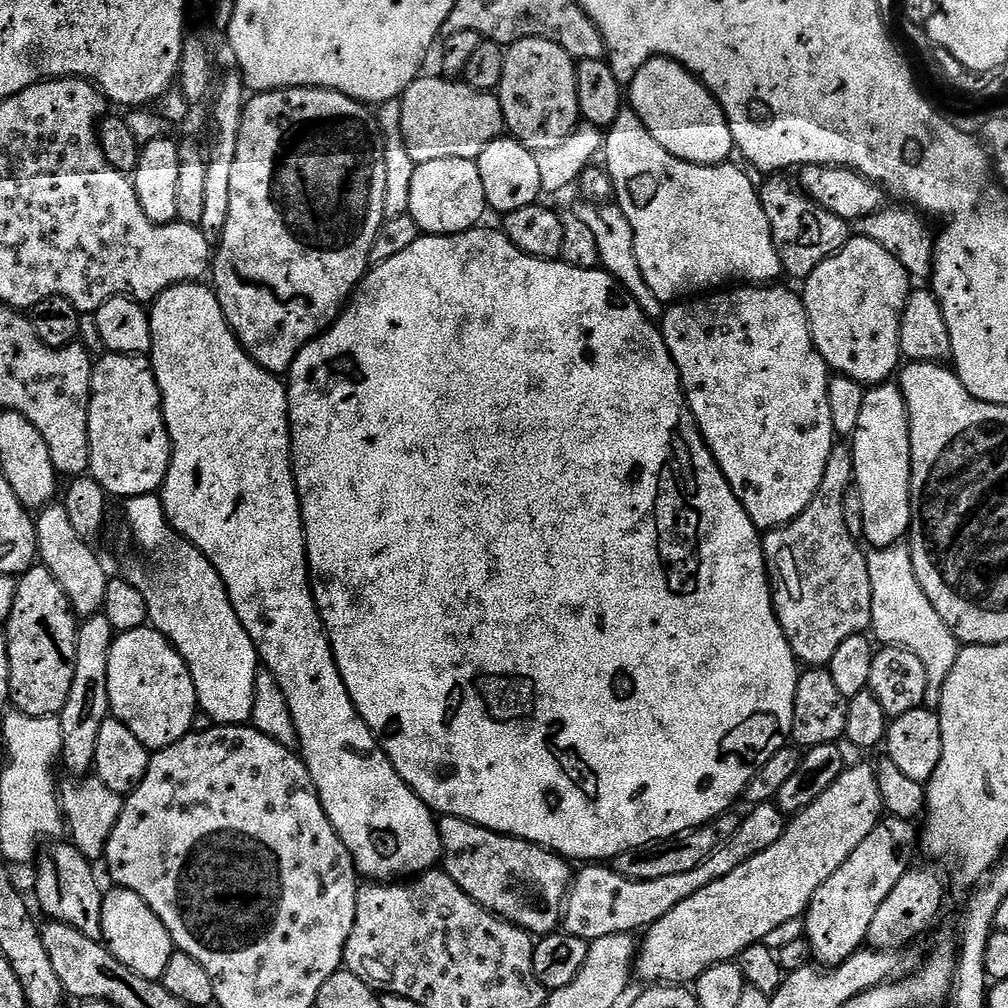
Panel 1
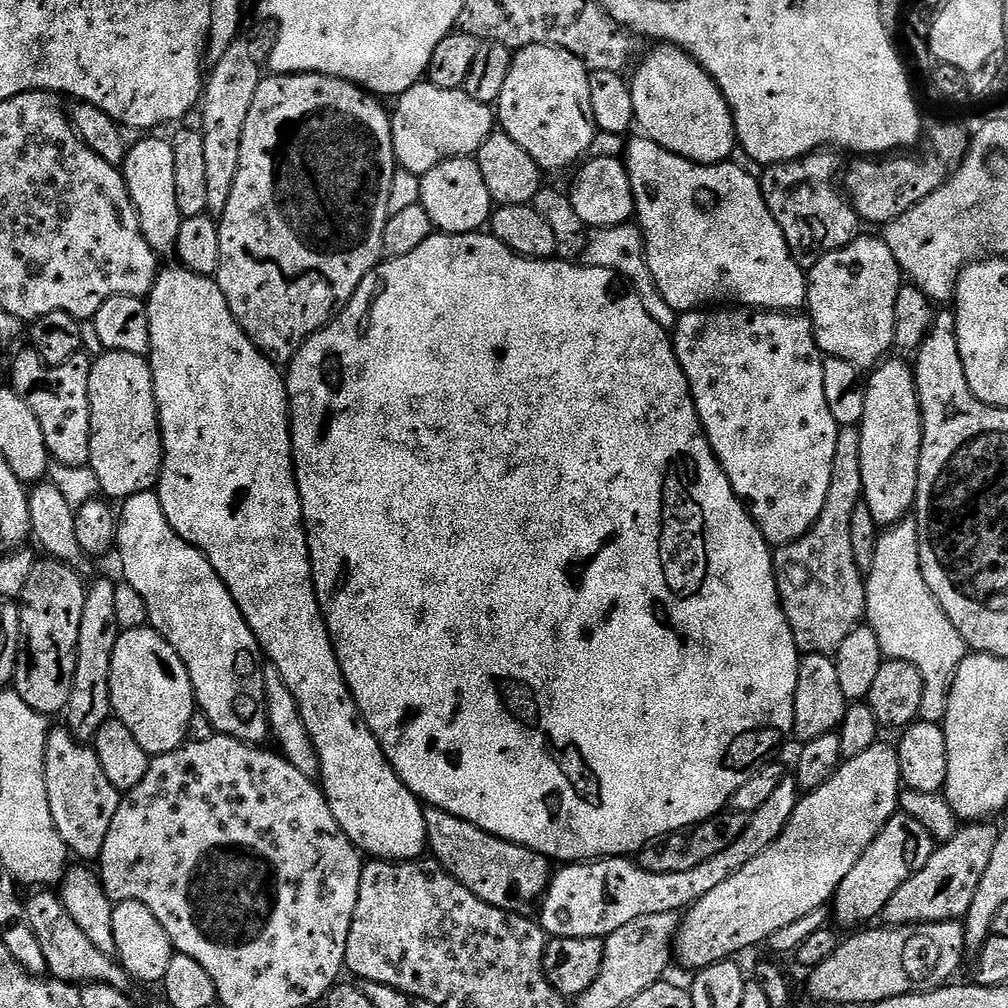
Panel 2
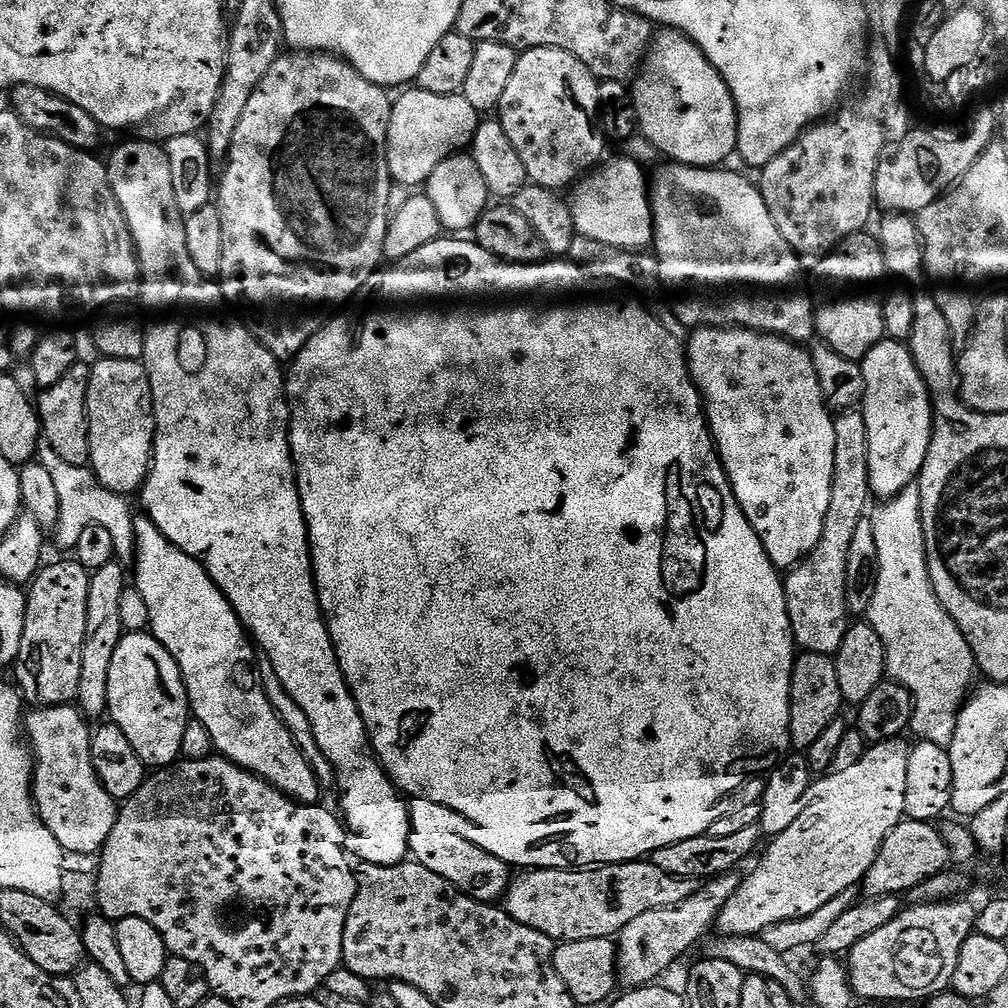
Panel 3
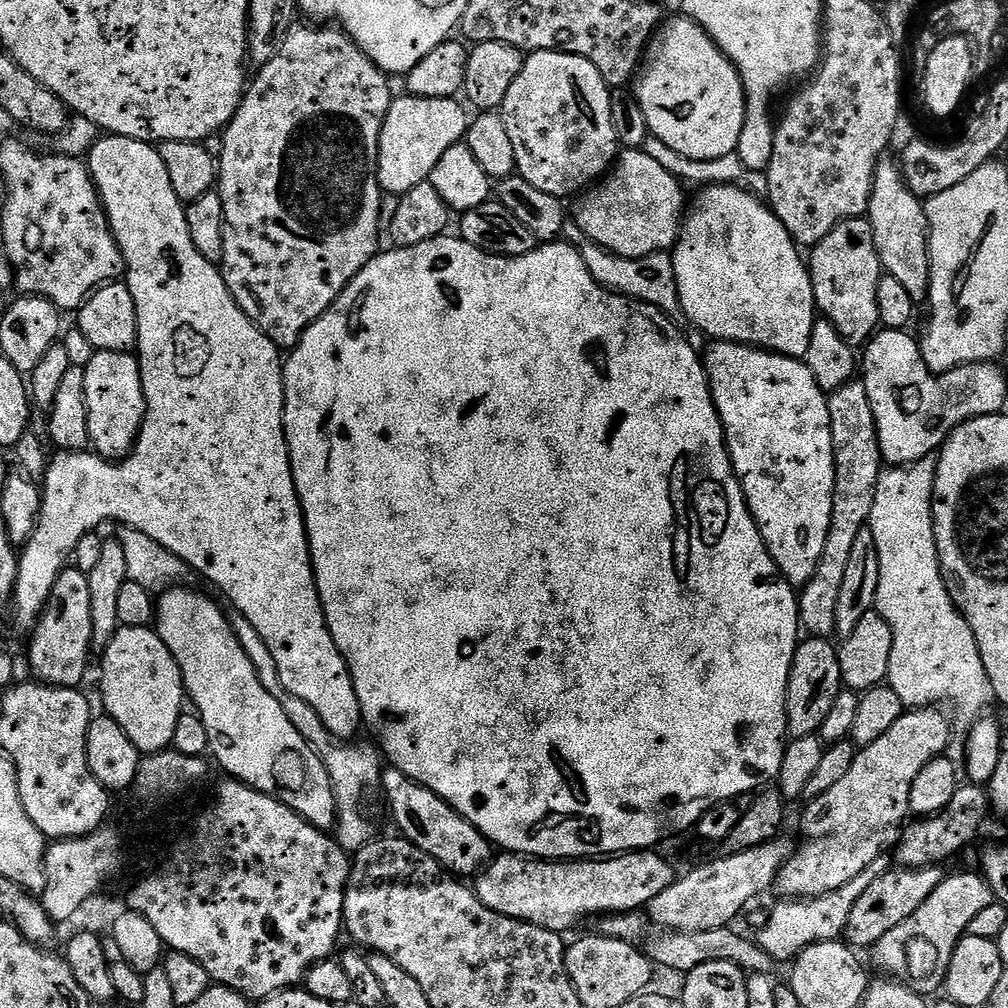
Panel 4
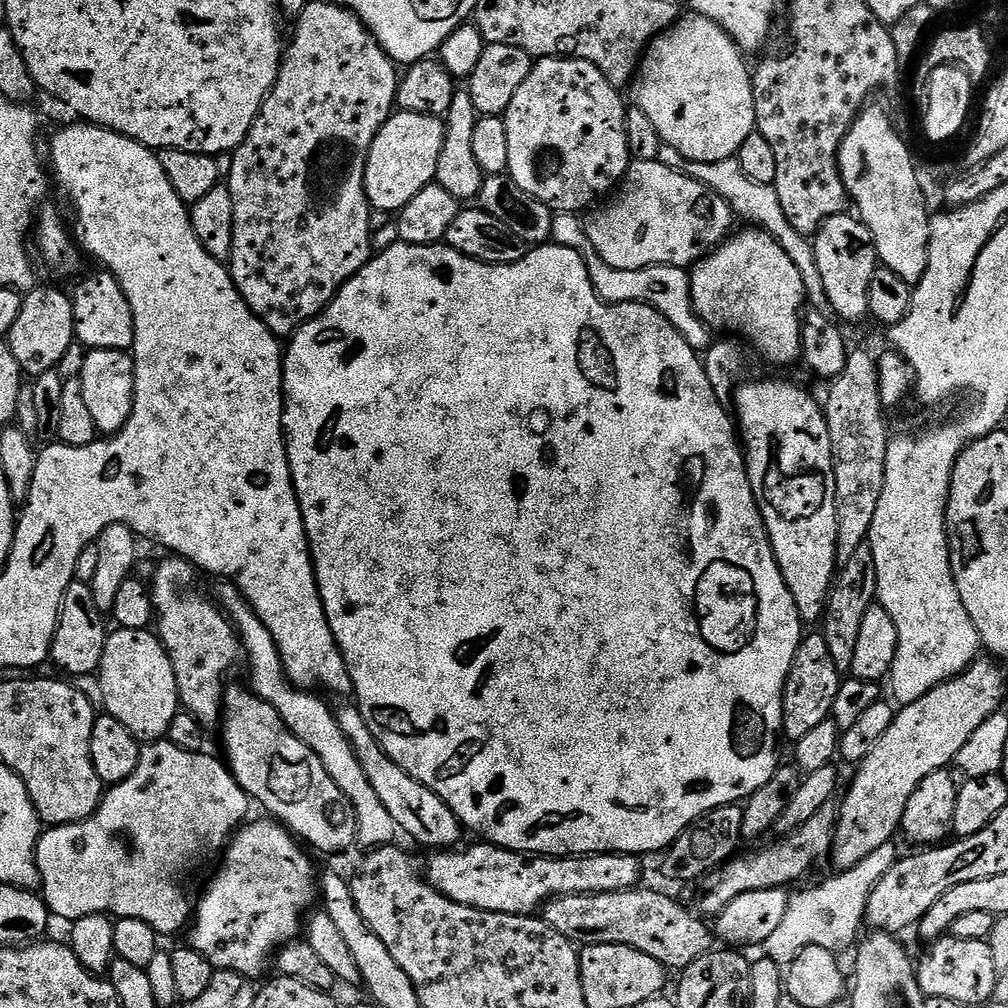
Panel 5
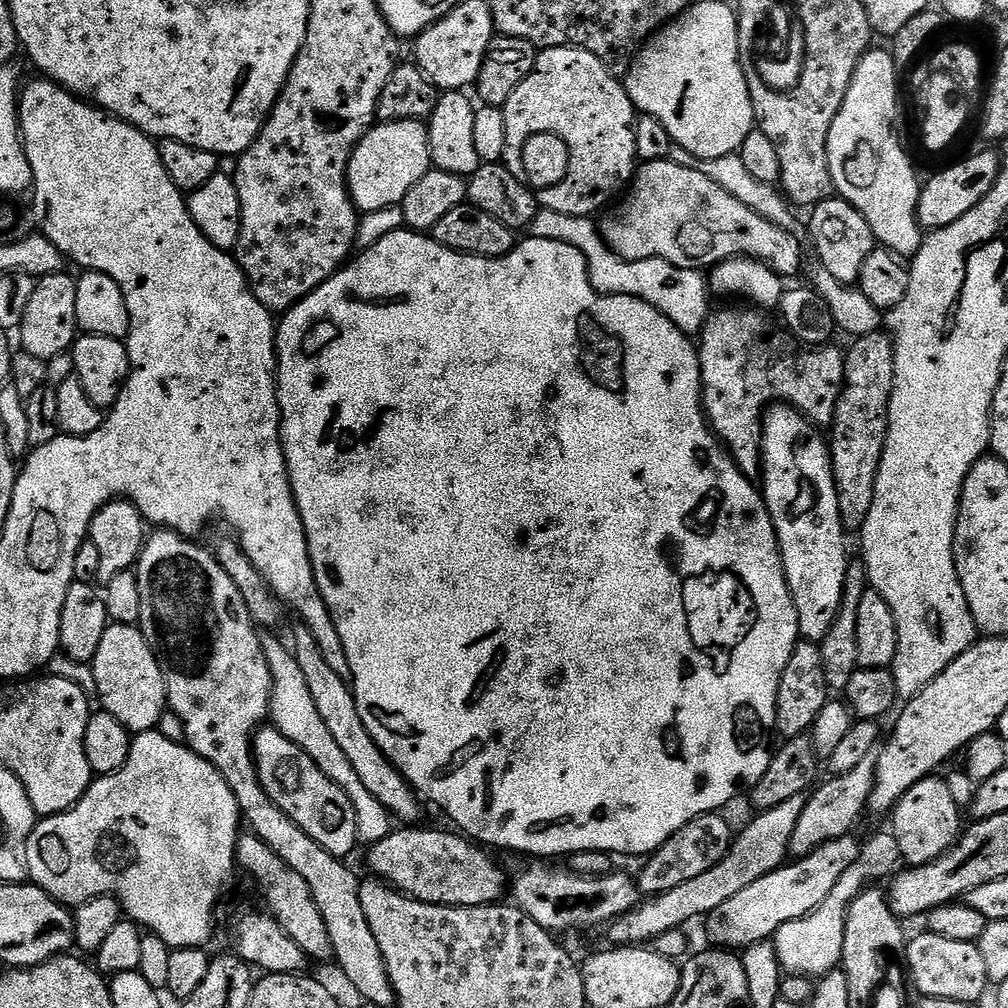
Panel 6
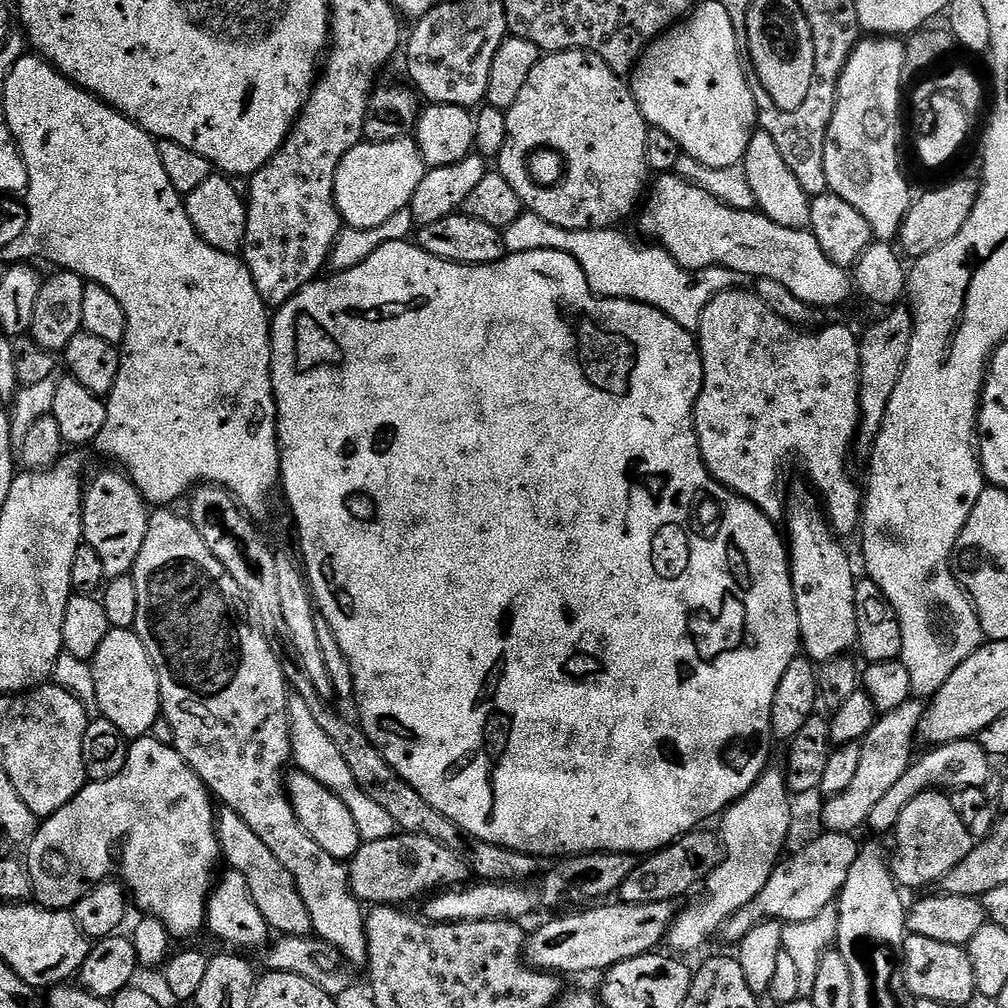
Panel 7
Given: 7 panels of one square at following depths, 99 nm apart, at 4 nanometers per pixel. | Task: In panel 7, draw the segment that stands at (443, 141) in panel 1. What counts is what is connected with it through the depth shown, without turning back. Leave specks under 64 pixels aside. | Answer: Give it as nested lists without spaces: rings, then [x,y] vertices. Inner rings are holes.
[[[415,139],[387,140],[377,144],[361,142],[354,145],[341,158],[334,182],[334,194],[336,195],[336,205],[340,211],[341,221],[349,228],[382,226],[382,222],[394,218],[394,214],[398,214],[398,210],[411,205],[414,190],[418,190],[418,185],[421,184],[425,171],[424,155],[420,153],[420,146]]]

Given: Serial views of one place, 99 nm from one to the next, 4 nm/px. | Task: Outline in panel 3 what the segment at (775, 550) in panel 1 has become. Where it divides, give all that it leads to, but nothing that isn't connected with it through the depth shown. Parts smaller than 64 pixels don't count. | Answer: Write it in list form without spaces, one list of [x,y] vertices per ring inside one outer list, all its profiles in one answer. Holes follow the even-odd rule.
[[[860,410],[839,413],[834,419],[834,482],[822,538],[812,553],[783,577],[792,638],[807,652],[832,656],[842,646],[842,638],[846,638],[850,627],[846,606],[846,554],[850,554],[850,542],[858,522],[866,519],[871,496],[870,438],[866,418]]]

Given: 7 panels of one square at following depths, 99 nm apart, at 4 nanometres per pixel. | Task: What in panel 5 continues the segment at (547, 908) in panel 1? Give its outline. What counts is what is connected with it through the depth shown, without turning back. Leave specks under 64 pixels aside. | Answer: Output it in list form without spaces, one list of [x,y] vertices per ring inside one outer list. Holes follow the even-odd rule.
[[[348,702],[345,708],[337,707],[335,713],[338,726],[342,726],[342,734],[346,734],[366,778],[370,778],[370,786],[374,786],[374,794],[378,794],[378,798],[382,798],[382,806],[390,810],[397,829],[403,835],[405,832],[410,839],[417,840],[422,847],[428,848],[427,850],[455,849],[459,845],[456,843],[460,840],[462,825],[450,810],[450,806],[446,806],[446,802],[442,802],[438,794],[434,794],[425,784],[406,774],[406,770],[402,770],[386,755],[374,734],[370,734],[366,718],[362,718],[355,703]]]

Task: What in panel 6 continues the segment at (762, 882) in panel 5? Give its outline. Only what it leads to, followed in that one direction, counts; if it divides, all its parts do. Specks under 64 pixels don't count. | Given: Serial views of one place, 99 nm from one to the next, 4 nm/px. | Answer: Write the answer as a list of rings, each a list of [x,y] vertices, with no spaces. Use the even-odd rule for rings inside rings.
[[[875,755],[862,758],[862,763],[854,766],[854,770],[828,778],[824,785],[821,783],[811,793],[806,810],[802,810],[798,830],[794,830],[790,849],[793,857],[809,856],[831,840],[840,839],[853,831],[852,827],[859,822],[860,815],[868,808],[868,800],[872,797],[876,785],[876,761]]]

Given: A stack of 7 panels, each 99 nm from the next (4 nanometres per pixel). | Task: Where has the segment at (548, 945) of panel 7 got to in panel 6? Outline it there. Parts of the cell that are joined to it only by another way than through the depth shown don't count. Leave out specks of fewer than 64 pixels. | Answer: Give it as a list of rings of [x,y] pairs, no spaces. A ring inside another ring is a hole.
[[[795,796],[782,806],[774,806],[770,810],[756,814],[756,817],[735,833],[732,848],[706,874],[694,878],[691,882],[682,882],[682,886],[674,886],[674,890],[653,895],[622,914],[607,925],[606,932],[613,945],[644,946],[655,941],[668,931],[683,929],[691,920],[707,918],[724,902],[742,892],[746,887],[765,878],[772,871],[777,871],[786,864],[790,856],[794,830],[798,830],[798,822],[802,818],[802,810],[806,810],[809,797]]]

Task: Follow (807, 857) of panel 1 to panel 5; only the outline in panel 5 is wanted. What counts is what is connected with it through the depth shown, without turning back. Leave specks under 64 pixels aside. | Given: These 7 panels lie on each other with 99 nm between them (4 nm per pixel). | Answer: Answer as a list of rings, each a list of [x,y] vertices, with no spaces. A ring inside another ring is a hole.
[[[977,658],[968,671],[940,684],[912,704],[903,705],[882,742],[855,769],[856,777],[844,801],[838,804],[839,820],[834,837],[834,852],[848,856],[849,865],[862,862],[878,846],[889,843],[895,832],[897,835],[901,831],[906,802],[910,802],[910,794],[918,790],[922,778],[945,771],[978,726],[1001,711],[1004,676],[995,659],[984,659]]]

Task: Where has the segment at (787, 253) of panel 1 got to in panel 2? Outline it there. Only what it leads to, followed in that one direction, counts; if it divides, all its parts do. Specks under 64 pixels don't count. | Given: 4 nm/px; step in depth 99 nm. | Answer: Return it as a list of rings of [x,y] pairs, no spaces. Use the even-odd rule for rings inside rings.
[[[832,150],[809,152],[796,160],[765,167],[764,176],[759,177],[762,198],[770,214],[774,214],[774,222],[778,222],[788,249],[797,261],[821,260],[826,253],[845,248],[851,240],[861,235],[860,215],[852,209],[841,189],[832,185],[835,180],[837,183],[842,168],[842,164],[836,161],[835,154],[837,155]]]

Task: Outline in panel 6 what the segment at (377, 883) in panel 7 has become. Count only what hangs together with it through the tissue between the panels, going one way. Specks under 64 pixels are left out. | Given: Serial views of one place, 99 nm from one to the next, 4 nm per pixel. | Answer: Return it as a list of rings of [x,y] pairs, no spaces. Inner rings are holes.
[[[397,827],[389,836],[382,838],[382,842],[367,849],[368,868],[372,871],[369,873],[375,879],[391,884],[396,891],[411,896],[413,900],[450,908],[495,904],[503,897],[500,895],[506,892],[505,869],[500,869],[483,847],[455,831],[431,832],[420,827]]]

